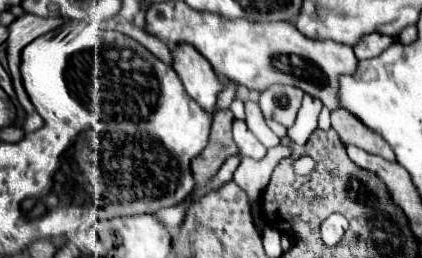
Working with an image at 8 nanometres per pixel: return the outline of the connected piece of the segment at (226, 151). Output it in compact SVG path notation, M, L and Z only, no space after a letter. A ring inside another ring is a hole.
M218 111L214 115L210 141L204 147L204 151L198 157L194 157L194 161L190 163L194 181L198 185L210 183L210 177L214 177L214 173L218 173L222 163L230 155L238 153L238 147L232 139L232 119L234 119L232 111Z

